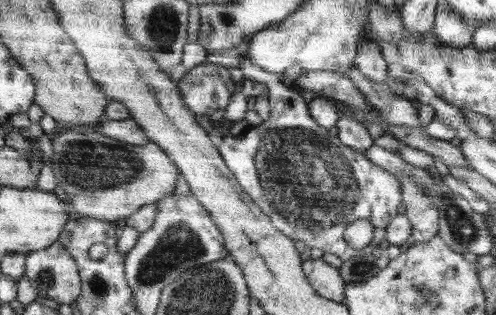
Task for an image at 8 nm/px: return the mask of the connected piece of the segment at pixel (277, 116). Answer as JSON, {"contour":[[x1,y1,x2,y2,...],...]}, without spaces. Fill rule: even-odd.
{"contour":[[231,52,221,55,224,61,232,62,241,69,244,79,262,83,266,86,269,96,270,114,260,125,249,127,244,134,229,135,219,141,220,155,224,163,235,174,236,179,245,192,273,220,282,233,295,242,303,241,311,248,320,248,323,252,336,254,341,260,349,260,358,256,371,255,377,246,385,246,384,236,391,218,398,214,398,208,403,201,403,188,399,178,373,164,361,151,353,150,335,136,327,134,327,128,317,124,311,118,311,110,299,92,285,86,280,81,280,75,267,72,265,69,251,63,247,54],[366,218,374,224,374,237,365,248,351,248,343,238,345,227,355,220]]}

